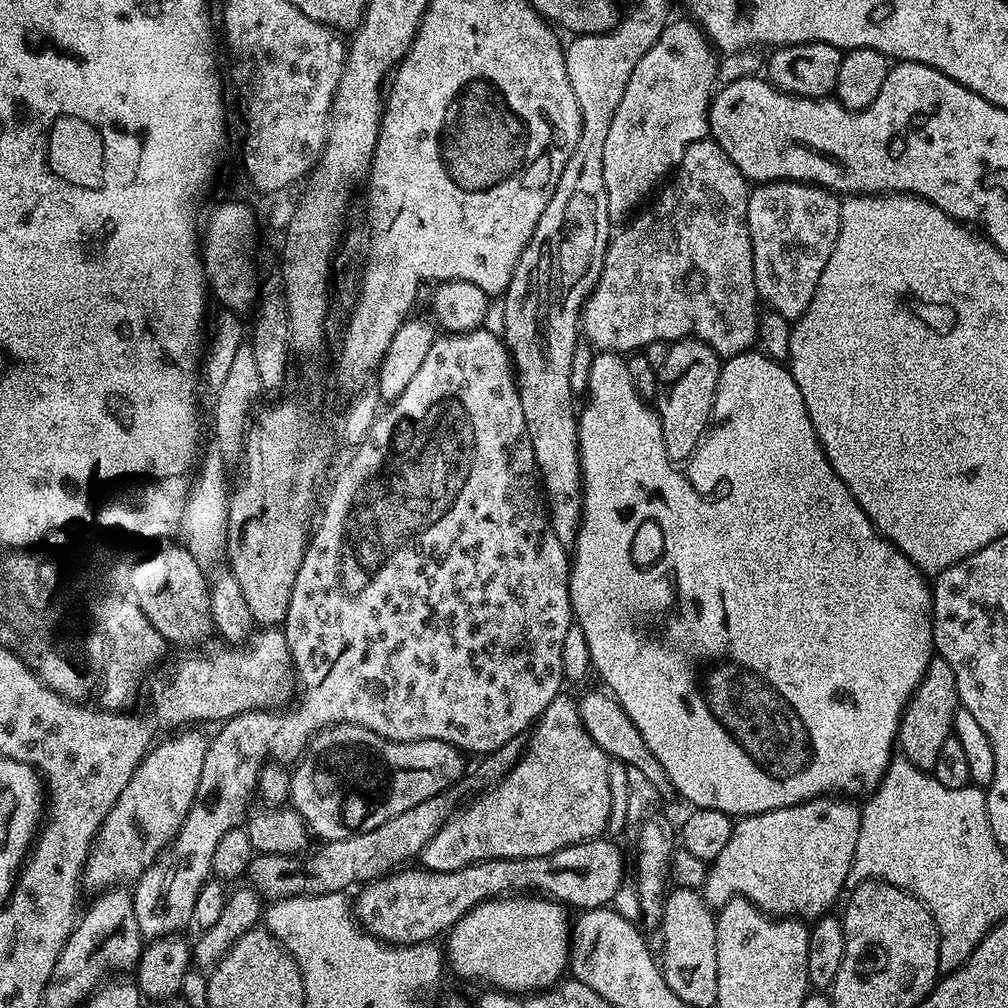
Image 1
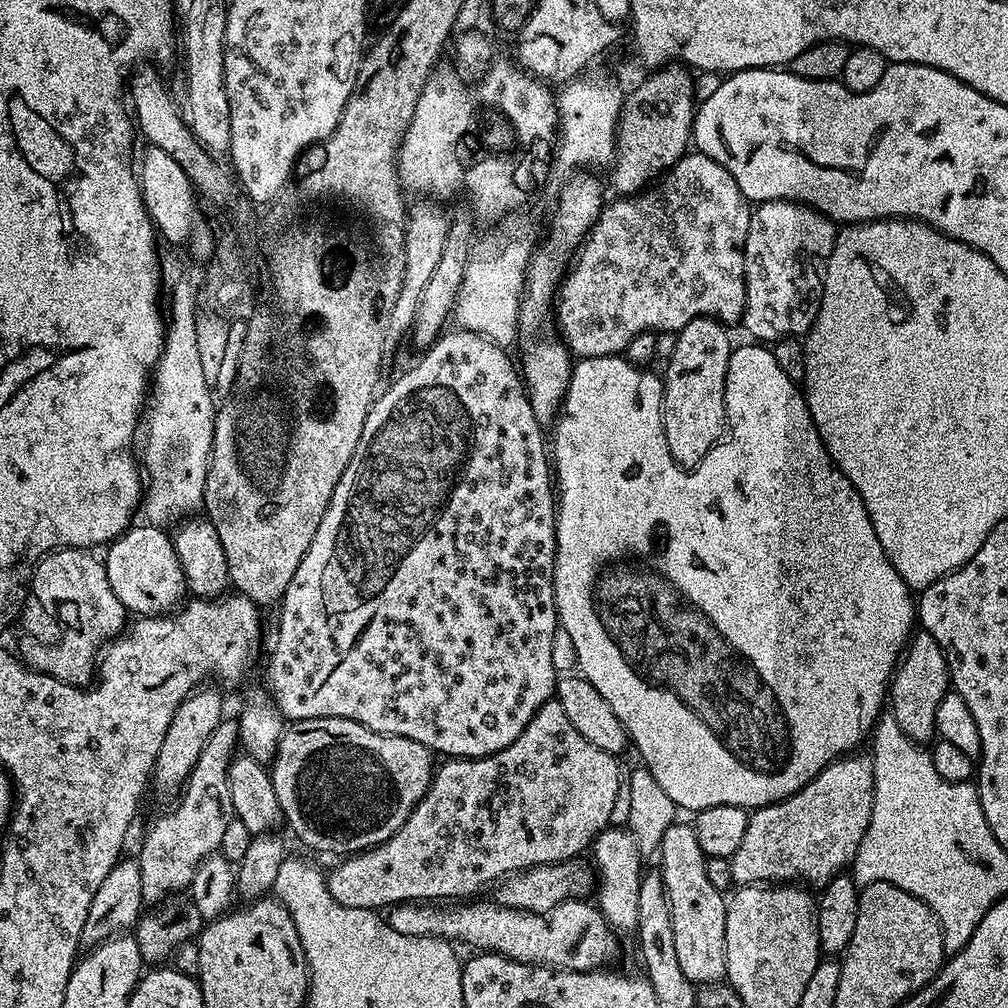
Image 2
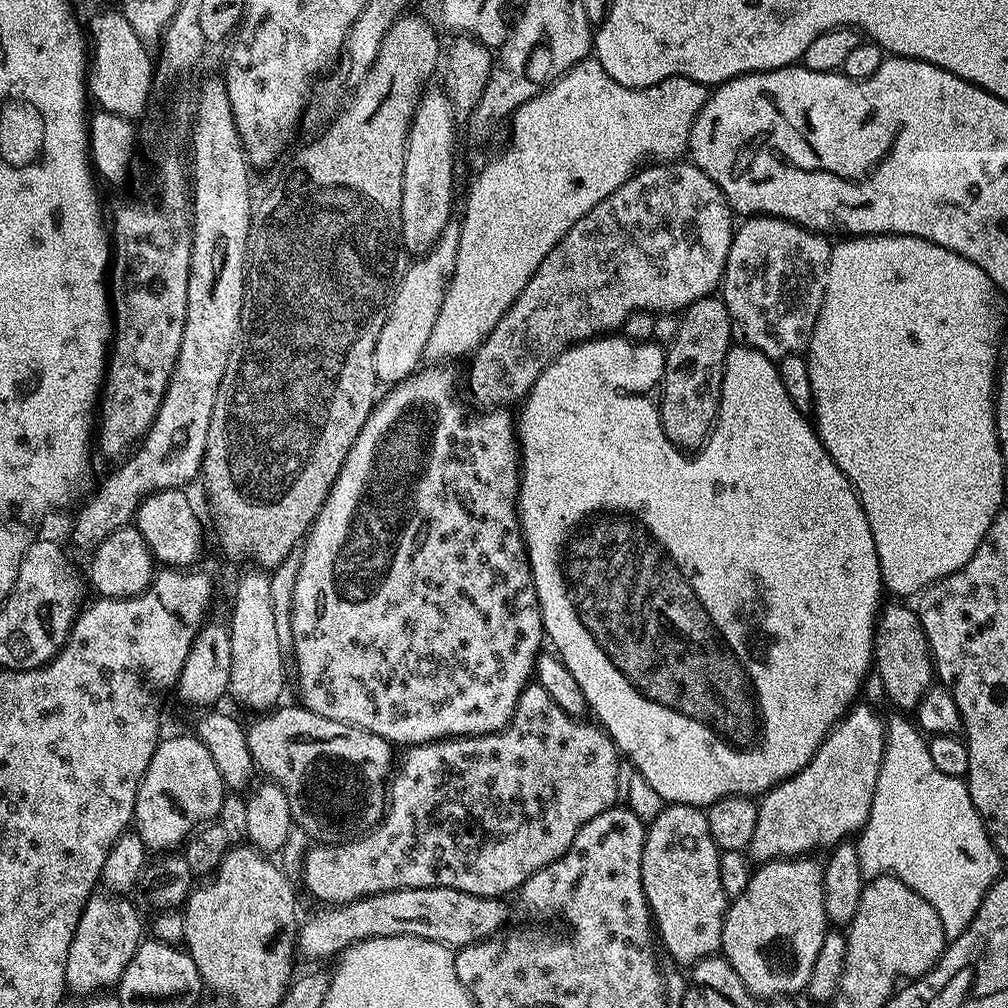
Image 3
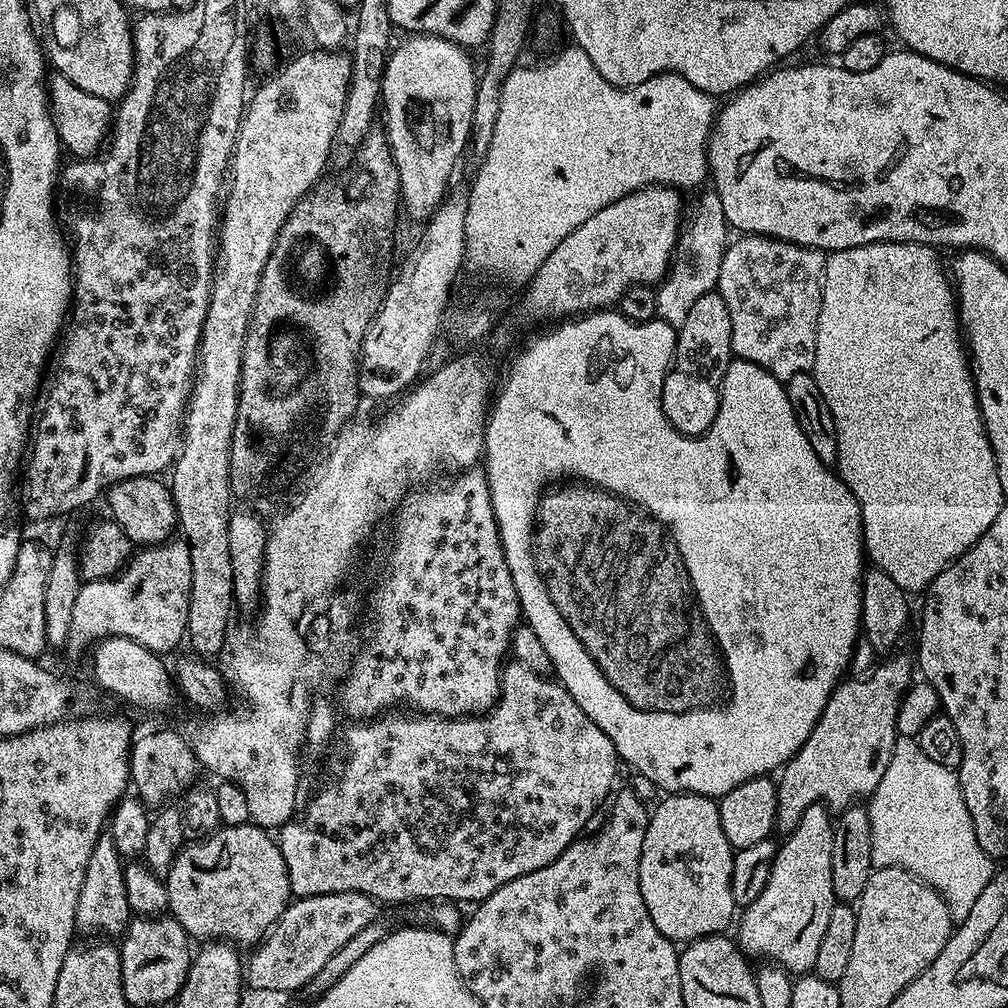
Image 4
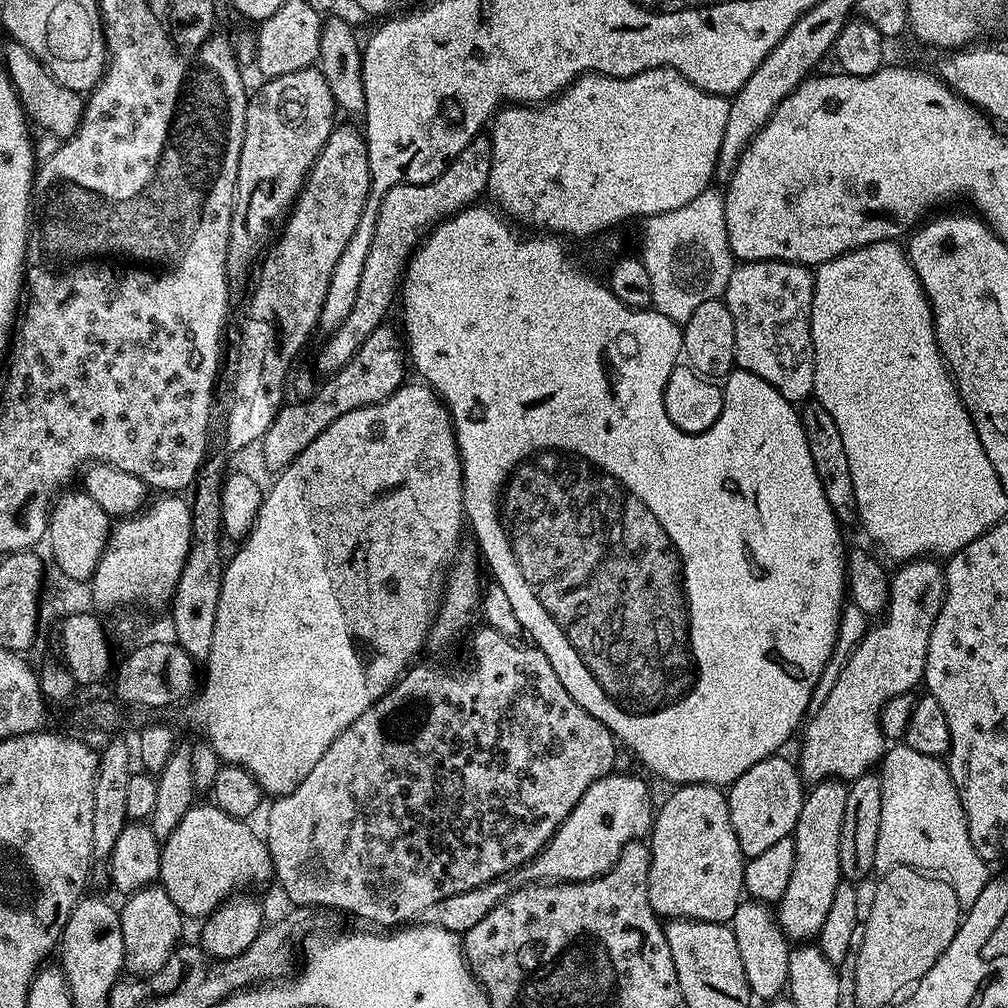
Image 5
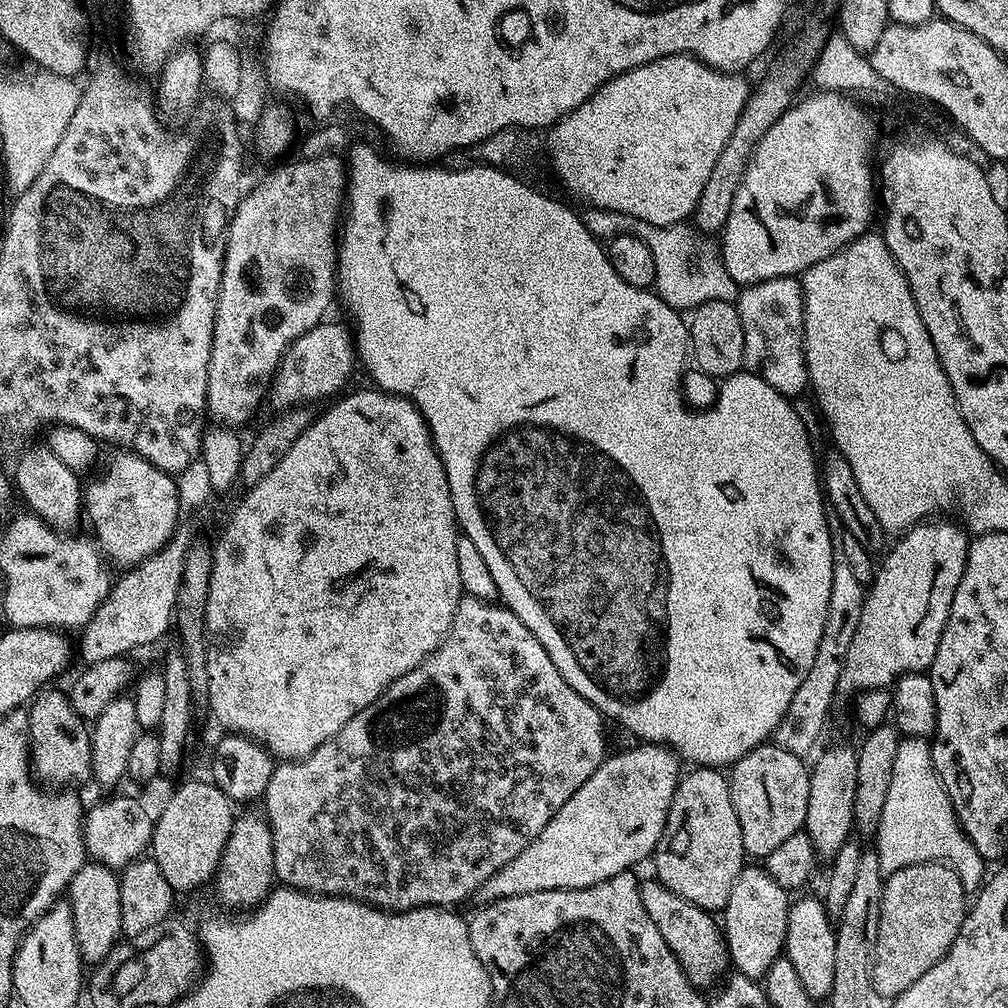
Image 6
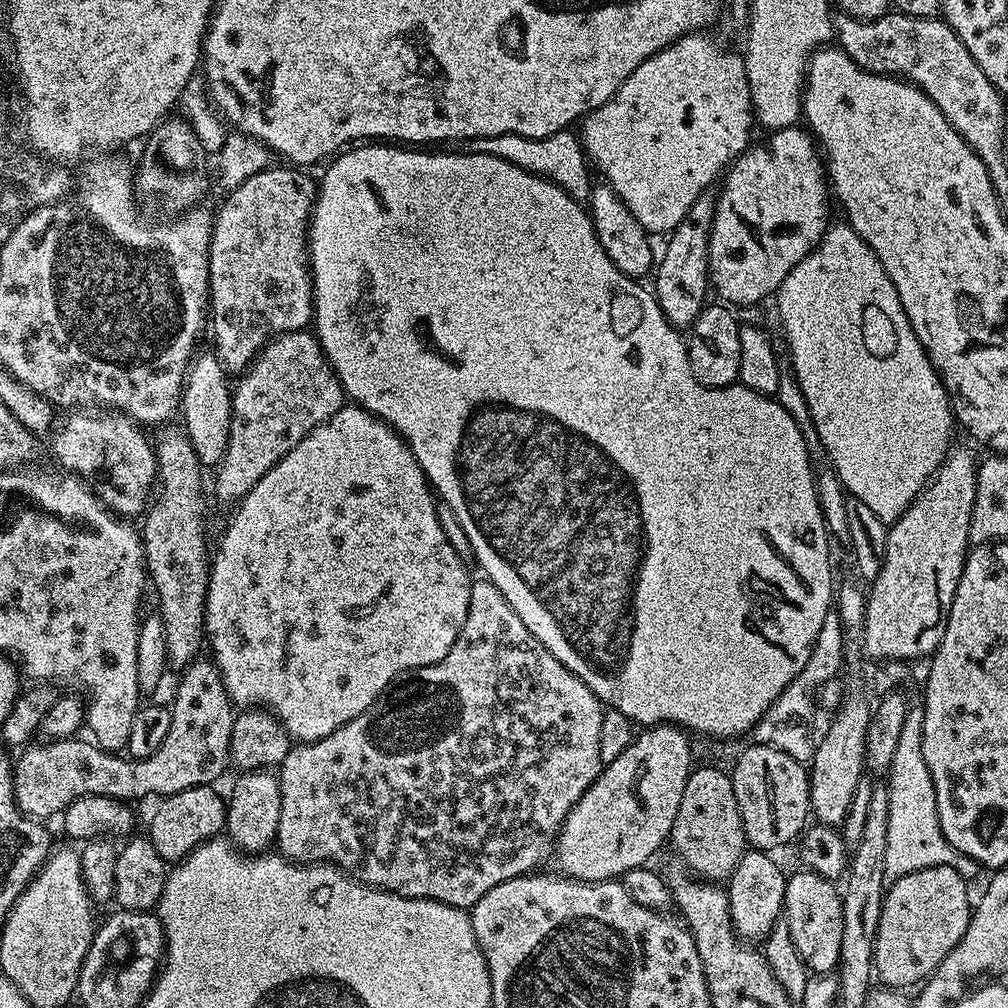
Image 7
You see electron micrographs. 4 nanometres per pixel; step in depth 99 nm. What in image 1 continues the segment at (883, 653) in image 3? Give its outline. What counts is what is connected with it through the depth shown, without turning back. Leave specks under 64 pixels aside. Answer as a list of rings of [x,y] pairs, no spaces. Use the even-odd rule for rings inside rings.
[[[933,658],[920,679],[920,685],[916,687],[914,694],[904,707],[904,713],[900,719],[898,748],[899,751],[904,751],[901,752],[903,759],[914,762],[916,768],[930,770],[934,762],[938,762],[938,753],[942,750],[946,738],[952,735],[954,714],[959,707],[960,699],[954,682],[954,670],[950,670],[950,662]]]

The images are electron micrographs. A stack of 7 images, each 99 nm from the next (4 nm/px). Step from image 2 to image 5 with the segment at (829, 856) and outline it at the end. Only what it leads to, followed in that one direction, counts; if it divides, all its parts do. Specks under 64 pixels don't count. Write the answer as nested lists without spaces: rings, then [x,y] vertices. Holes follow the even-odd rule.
[[[917,558],[901,563],[897,567],[900,569],[891,573],[888,607],[869,627],[856,648],[847,653],[846,663],[837,674],[833,690],[820,708],[811,713],[810,721],[803,725],[804,741],[800,744],[798,767],[805,781],[833,779],[851,782],[862,774],[873,771],[883,761],[886,743],[884,744],[884,732],[880,729],[880,711],[883,710],[887,700],[892,702],[898,694],[912,692],[915,684],[919,685],[924,678],[926,654],[930,646],[930,630],[934,630],[938,610],[942,610],[944,601],[944,568],[936,564],[939,563],[932,558]]]

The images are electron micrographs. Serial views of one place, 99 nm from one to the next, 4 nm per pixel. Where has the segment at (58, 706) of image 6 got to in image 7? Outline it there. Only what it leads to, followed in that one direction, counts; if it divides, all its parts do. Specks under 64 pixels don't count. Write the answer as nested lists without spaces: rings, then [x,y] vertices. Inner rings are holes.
[[[197,658],[179,673],[180,685],[176,688],[176,701],[170,704],[172,717],[170,731],[162,746],[150,754],[150,758],[133,760],[120,754],[109,754],[95,742],[80,740],[81,738],[67,738],[65,740],[45,739],[44,744],[32,742],[21,751],[14,760],[12,770],[12,785],[16,805],[26,816],[31,816],[41,822],[47,821],[47,816],[59,817],[64,809],[83,796],[105,796],[115,800],[133,802],[143,796],[163,798],[173,796],[182,790],[190,790],[198,786],[212,786],[216,779],[230,768],[230,734],[234,730],[236,712],[232,699],[228,697],[226,686],[222,682],[222,674],[215,662],[208,658]]]

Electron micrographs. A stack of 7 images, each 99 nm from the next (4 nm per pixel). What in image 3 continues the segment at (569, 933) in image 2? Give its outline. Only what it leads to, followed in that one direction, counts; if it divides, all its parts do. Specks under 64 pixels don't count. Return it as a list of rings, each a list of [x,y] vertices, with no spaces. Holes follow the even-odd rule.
[[[399,888],[398,890],[390,890],[389,892],[379,892],[373,896],[363,896],[361,900],[355,900],[349,904],[337,904],[335,906],[321,907],[321,912],[316,912],[308,921],[301,923],[298,928],[298,952],[305,956],[308,960],[324,960],[327,956],[333,956],[333,958],[339,957],[343,953],[345,948],[350,947],[351,944],[357,944],[363,940],[369,940],[370,938],[378,938],[379,936],[413,936],[414,938],[426,938],[430,942],[438,942],[439,944],[445,944],[446,947],[459,950],[470,946],[471,944],[477,944],[480,940],[487,940],[488,937],[496,935],[509,923],[508,920],[508,908],[504,905],[505,901],[500,898],[493,898],[491,896],[475,896],[474,894],[466,894],[462,890],[450,890],[449,888]]]

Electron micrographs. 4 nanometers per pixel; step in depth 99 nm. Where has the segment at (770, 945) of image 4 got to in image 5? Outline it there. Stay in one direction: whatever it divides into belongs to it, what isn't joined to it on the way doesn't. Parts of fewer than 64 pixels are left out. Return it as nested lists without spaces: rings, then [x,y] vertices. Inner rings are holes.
[[[817,780],[807,789],[802,802],[802,814],[798,814],[796,831],[792,836],[794,870],[790,874],[790,884],[786,886],[786,894],[782,894],[778,907],[775,909],[780,928],[789,941],[808,942],[819,937],[822,922],[826,922],[826,913],[830,910],[830,901],[834,898],[834,890],[838,890],[842,882],[838,846],[842,843],[842,817],[846,814],[847,793],[848,784],[843,780]]]

